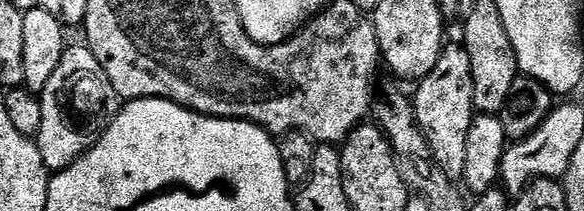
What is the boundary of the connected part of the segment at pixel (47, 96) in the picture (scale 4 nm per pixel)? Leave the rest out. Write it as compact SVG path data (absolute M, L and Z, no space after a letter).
M84 43L65 48L58 71L50 75L50 83L46 83L39 99L42 127L38 127L34 140L49 171L65 169L77 161L99 139L122 105L106 71L102 71L102 63Z

